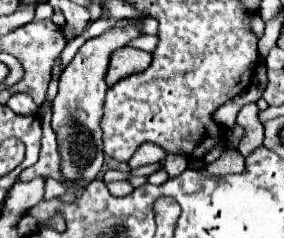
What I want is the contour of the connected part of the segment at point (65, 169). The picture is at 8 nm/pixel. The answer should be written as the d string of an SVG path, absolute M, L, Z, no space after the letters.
M128 26L124 30L112 28L106 30L102 36L88 40L78 54L74 56L72 64L62 72L60 76L60 88L52 102L52 128L58 138L58 152L60 152L60 174L66 188L86 188L92 180L98 178L102 164L104 164L104 150L102 150L102 130L100 130L100 118L102 118L102 106L106 96L106 68L108 68L108 56L120 48L126 46L132 38L140 36L140 28Z

